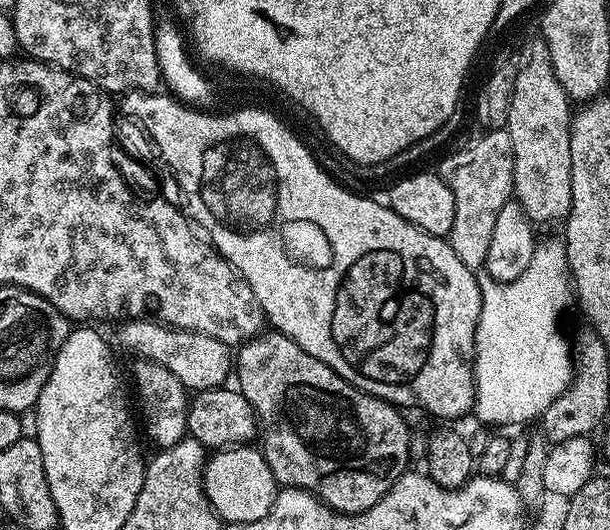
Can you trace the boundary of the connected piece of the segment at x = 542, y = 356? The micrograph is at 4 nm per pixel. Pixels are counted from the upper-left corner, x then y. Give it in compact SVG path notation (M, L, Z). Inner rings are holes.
M540 239L533 250L533 258L529 262L529 267L521 273L521 278L513 278L513 282L497 282L483 274L478 277L479 289L481 290L481 318L479 325L475 327L475 358L473 367L475 369L475 407L473 416L476 416L483 424L527 424L530 420L538 421L543 411L551 402L560 398L571 385L572 376L575 373L573 363L573 348L563 337L563 332L559 329L559 319L563 316L563 311L570 304L573 304L573 281L569 275L567 267L567 245L562 239L543 240Z

